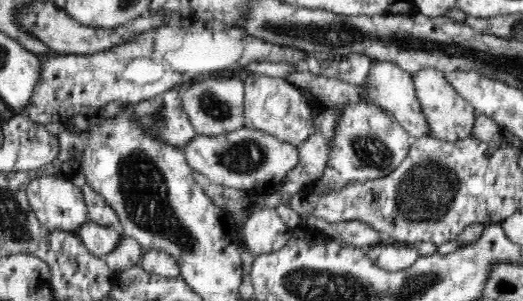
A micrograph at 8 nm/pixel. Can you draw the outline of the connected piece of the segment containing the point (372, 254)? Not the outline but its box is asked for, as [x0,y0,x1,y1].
[367,244,419,272]

